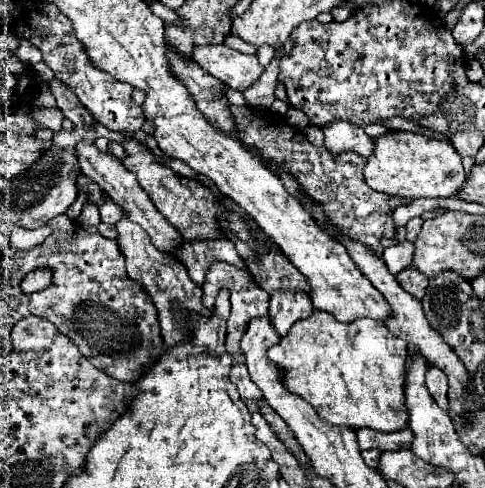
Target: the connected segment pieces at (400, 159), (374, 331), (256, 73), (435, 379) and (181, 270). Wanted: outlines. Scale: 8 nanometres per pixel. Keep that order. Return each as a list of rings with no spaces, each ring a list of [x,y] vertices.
[[[396,131],[388,137],[376,139],[376,149],[368,157],[368,163],[364,167],[364,177],[368,187],[372,187],[374,191],[382,191],[386,195],[402,197],[408,201],[422,197],[430,199],[452,197],[466,183],[462,157],[450,143],[442,143],[438,139],[406,131]]]
[[[314,311],[308,319],[296,321],[288,335],[268,349],[268,359],[286,371],[286,387],[304,397],[324,421],[390,433],[408,421],[404,409],[406,347],[406,341],[394,337],[378,319],[360,317],[342,323],[326,311]]]
[[[224,43],[196,45],[192,59],[210,75],[238,91],[248,89],[264,71],[256,55],[244,55]]]
[[[430,365],[428,371],[426,371],[426,387],[428,387],[430,395],[434,397],[434,401],[438,403],[438,407],[448,411],[450,409],[450,399],[448,399],[446,375],[438,367],[434,367],[434,365]]]
[[[122,211],[122,217],[114,227],[118,231],[118,247],[126,257],[126,273],[130,275],[130,279],[136,279],[144,285],[144,289],[150,293],[150,297],[158,309],[158,321],[162,327],[164,343],[168,347],[172,347],[172,345],[184,341],[188,337],[184,319],[180,315],[174,317],[174,313],[170,313],[170,311],[172,309],[190,309],[190,311],[206,313],[208,309],[202,305],[202,287],[194,285],[194,281],[190,281],[186,267],[182,267],[182,263],[174,255],[156,249],[148,237],[148,233],[140,225],[134,225],[126,217],[126,211]]]

